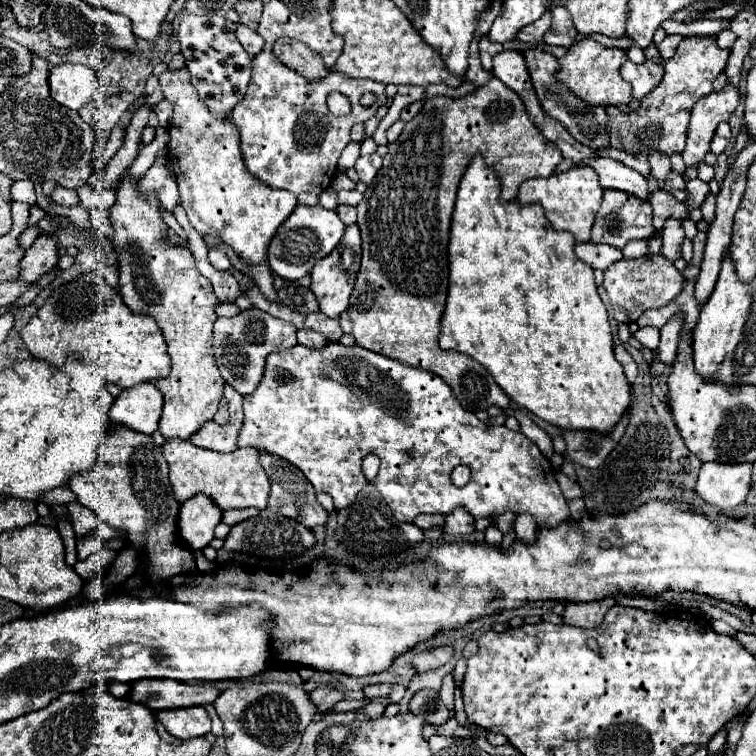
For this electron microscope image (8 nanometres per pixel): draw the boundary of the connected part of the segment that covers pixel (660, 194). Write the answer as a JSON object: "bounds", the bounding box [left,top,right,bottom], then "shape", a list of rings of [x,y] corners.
{"bounds":[649,191,689,231],"shape":[[[657,191],[649,197],[651,205],[653,205],[653,227],[659,231],[663,227],[663,223],[667,221],[667,217],[673,217],[673,219],[687,219],[689,213],[687,213],[687,207],[677,201],[671,193],[667,191]]]}

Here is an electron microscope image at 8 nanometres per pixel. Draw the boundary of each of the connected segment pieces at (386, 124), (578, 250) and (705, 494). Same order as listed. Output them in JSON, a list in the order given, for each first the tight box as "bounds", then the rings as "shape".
[{"bounds":[373,85,425,145],"shape":[[[401,85],[401,87],[399,87],[397,95],[393,97],[393,103],[391,103],[387,115],[381,119],[381,123],[379,123],[379,127],[377,127],[375,135],[373,135],[373,141],[375,141],[377,145],[387,145],[385,131],[399,119],[401,109],[403,109],[405,105],[417,101],[417,99],[419,99],[419,101],[425,99],[425,89],[423,89],[423,87],[411,87],[411,85]]]},{"bounds":[575,241,623,271],"shape":[[[591,241],[587,243],[577,243],[575,245],[575,255],[587,263],[591,269],[601,269],[601,271],[607,271],[613,263],[621,261],[623,255],[619,249],[611,249],[611,245],[595,245]]]},{"bounds":[695,463,751,511],"shape":[[[703,463],[695,493],[719,511],[733,511],[745,503],[751,485],[751,465]]]}]

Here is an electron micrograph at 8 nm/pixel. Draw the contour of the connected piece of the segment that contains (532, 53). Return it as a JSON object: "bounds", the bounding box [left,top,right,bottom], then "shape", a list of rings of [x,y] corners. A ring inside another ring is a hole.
{"bounds":[525,49,609,149],"shape":[[[527,49],[525,51],[525,63],[527,63],[527,69],[529,69],[529,75],[531,75],[531,81],[533,81],[533,87],[535,87],[535,93],[541,101],[541,107],[551,113],[553,117],[557,117],[567,129],[571,129],[571,133],[575,135],[575,139],[591,149],[597,149],[597,147],[609,147],[609,141],[607,141],[607,115],[605,115],[605,107],[589,107],[589,105],[583,105],[583,101],[579,101],[577,97],[571,97],[571,93],[567,93],[565,85],[559,85],[555,81],[555,71],[559,67],[557,59],[551,55],[551,53],[545,53],[541,49]]]}

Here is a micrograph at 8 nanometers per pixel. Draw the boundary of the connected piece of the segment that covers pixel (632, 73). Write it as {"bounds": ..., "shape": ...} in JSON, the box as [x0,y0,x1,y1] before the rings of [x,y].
{"bounds":[621,59,663,99],"shape":[[[645,59],[643,63],[625,61],[621,67],[621,77],[633,87],[633,97],[643,99],[651,89],[655,89],[663,77],[663,63]]]}

